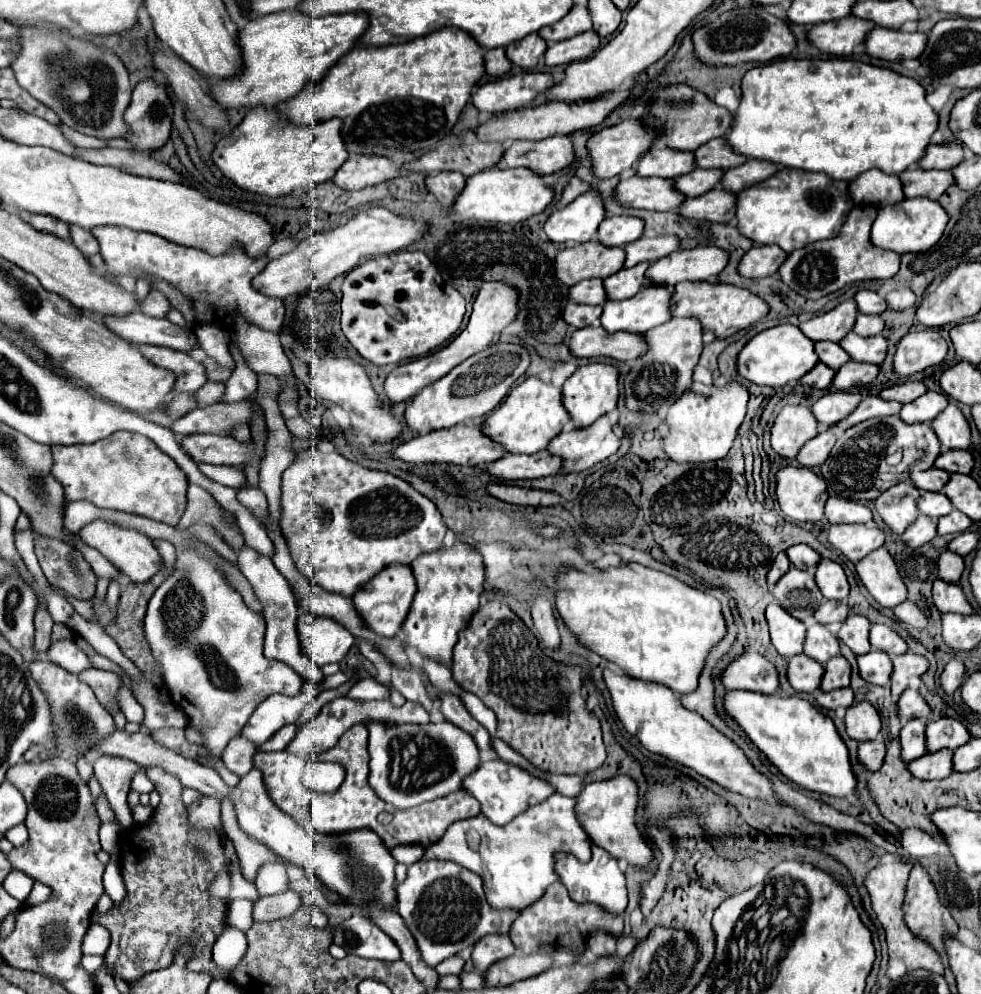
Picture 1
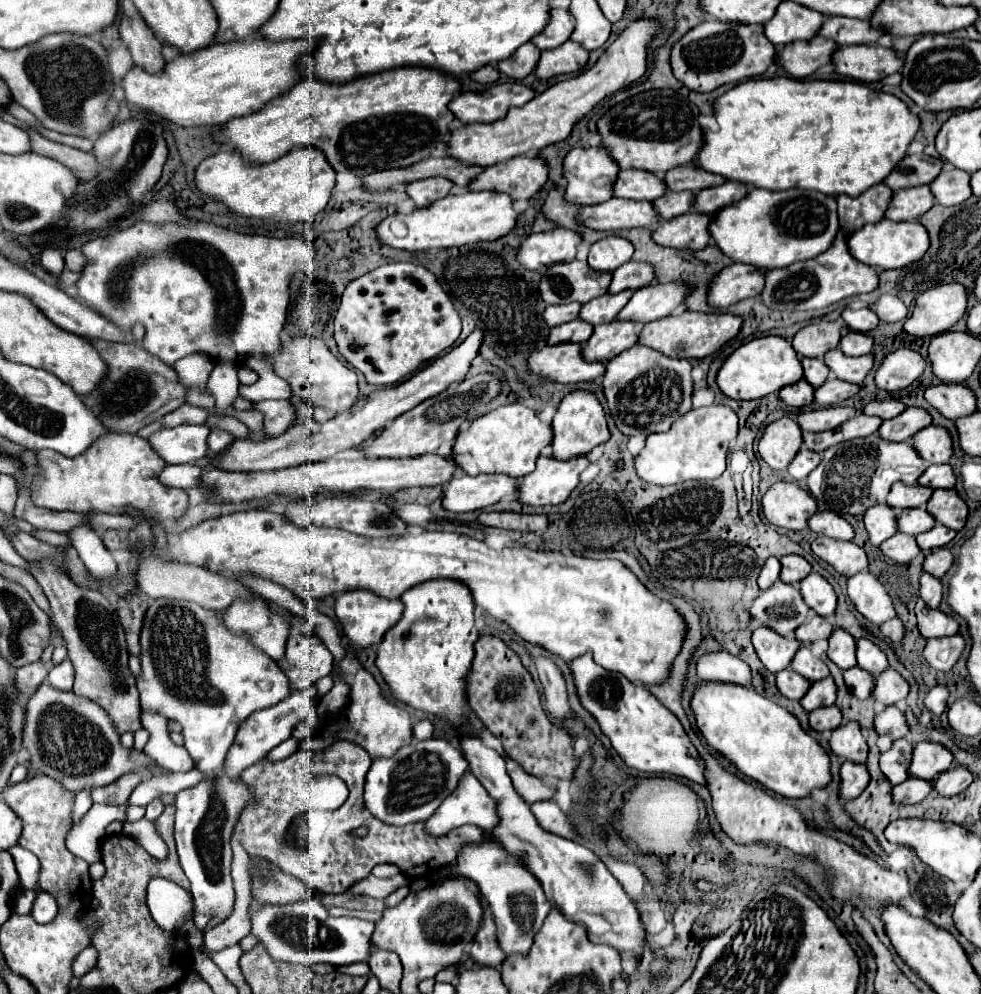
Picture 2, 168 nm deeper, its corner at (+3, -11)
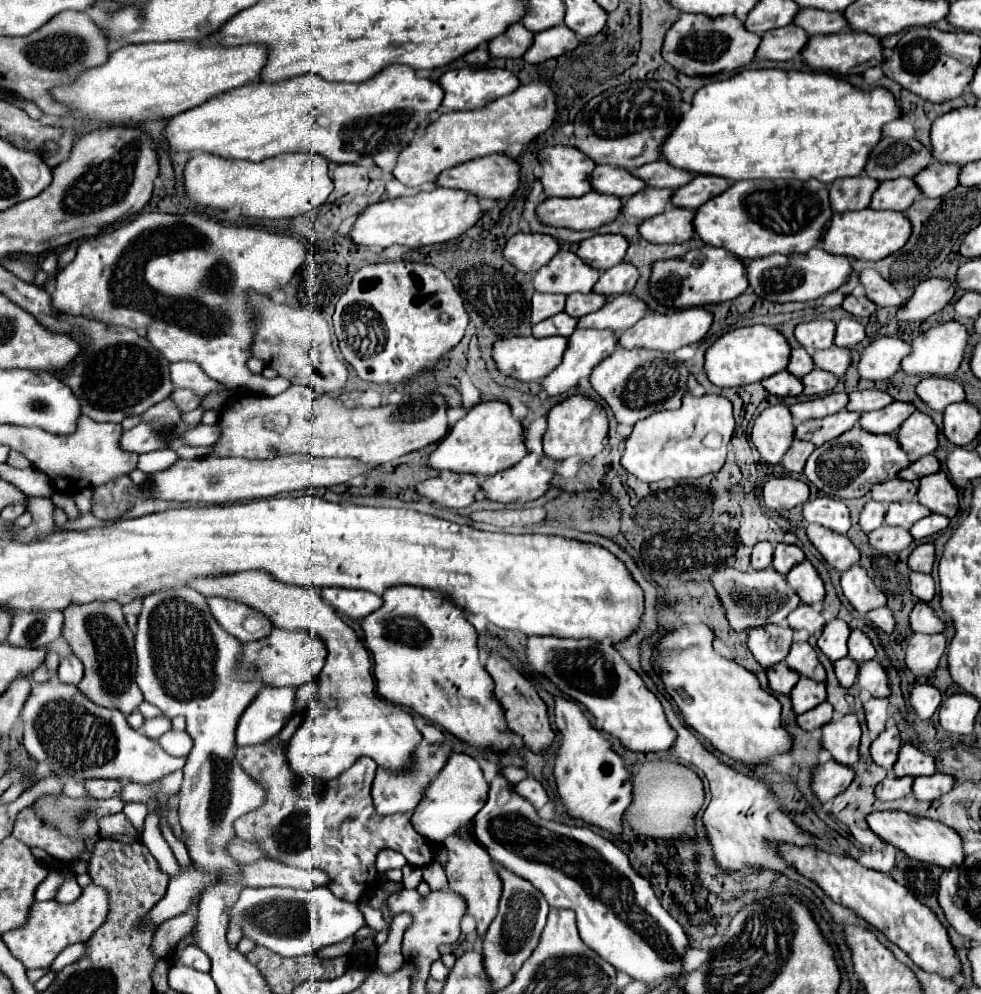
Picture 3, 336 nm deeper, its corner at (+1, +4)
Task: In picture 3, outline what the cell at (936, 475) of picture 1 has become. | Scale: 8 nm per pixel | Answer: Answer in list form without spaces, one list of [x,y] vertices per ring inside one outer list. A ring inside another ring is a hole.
[[[891,479],[885,483],[877,483],[871,487],[871,495],[877,501],[907,501],[917,495],[917,481],[905,481],[905,479]]]

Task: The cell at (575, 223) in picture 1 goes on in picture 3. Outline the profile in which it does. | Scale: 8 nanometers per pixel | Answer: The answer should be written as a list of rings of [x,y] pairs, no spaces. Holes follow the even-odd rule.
[[[519,231],[507,241],[503,255],[523,273],[535,273],[553,255],[557,255],[557,251],[559,251],[559,241],[553,235]]]

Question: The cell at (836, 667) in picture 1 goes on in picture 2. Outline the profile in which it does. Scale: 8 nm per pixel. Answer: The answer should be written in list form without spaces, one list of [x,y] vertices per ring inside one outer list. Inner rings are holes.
[[[829,676],[825,680],[811,684],[807,694],[799,700],[799,704],[807,712],[813,712],[815,708],[823,708],[823,706],[833,706],[835,704],[835,682],[833,682],[833,678]]]

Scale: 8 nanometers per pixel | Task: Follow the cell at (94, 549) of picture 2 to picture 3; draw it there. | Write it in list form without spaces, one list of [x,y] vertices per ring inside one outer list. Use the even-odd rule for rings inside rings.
[[[57,491],[57,493],[51,495],[51,501],[53,501],[55,507],[63,509],[69,519],[79,519],[79,517],[81,517],[81,513],[77,511],[77,505],[75,505],[75,501],[73,501],[71,495],[65,495],[65,493],[59,493],[59,491]]]

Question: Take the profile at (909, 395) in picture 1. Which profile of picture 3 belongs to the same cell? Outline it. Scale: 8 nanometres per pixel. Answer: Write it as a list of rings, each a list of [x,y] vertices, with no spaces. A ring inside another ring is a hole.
[[[867,389],[867,391],[855,391],[849,395],[849,411],[875,411],[875,409],[883,409],[889,403],[893,403],[893,397],[885,391],[875,391],[875,389]]]

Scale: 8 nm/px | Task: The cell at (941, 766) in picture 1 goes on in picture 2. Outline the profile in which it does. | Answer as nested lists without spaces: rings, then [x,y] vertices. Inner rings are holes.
[[[907,778],[905,782],[893,788],[893,798],[899,804],[919,804],[931,790],[933,790],[933,782]]]

